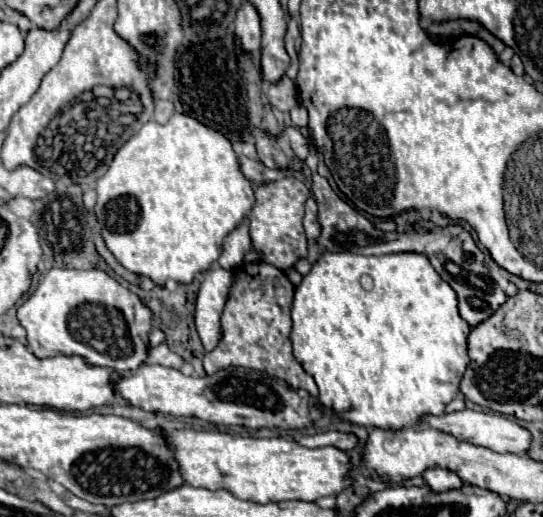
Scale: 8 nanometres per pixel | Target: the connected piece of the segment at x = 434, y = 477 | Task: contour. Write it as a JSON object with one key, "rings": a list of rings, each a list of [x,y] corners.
{"rings":[[[426,469],[422,473],[422,477],[434,493],[444,493],[448,489],[460,489],[462,487],[462,479],[448,469]]]}

